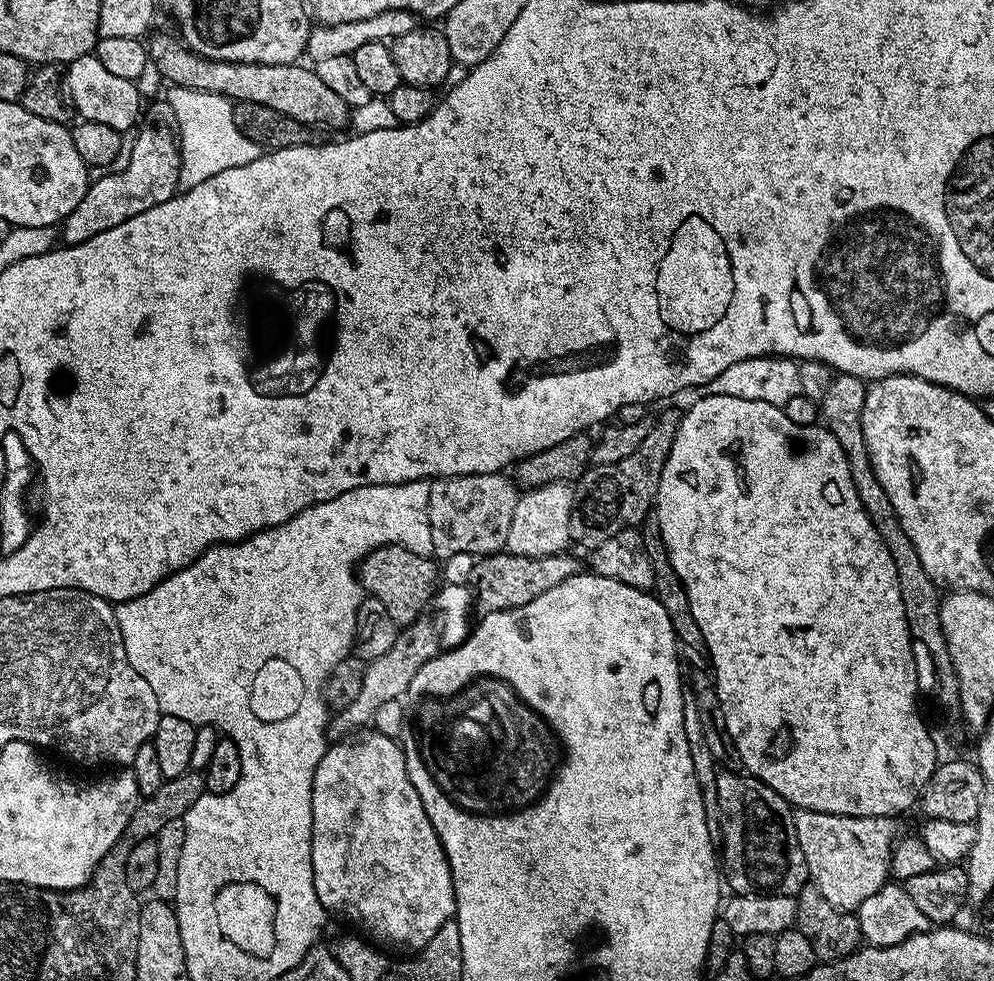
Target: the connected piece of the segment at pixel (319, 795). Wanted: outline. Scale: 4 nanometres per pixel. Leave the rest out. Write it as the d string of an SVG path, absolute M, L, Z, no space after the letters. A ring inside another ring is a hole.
M359 730L353 732L347 738L325 747L324 757L318 762L312 779L312 881L314 890L318 894L318 902L326 912L338 912L358 922L365 934L365 937L376 938L375 943L394 944L396 946L408 946L411 950L424 948L433 940L434 934L446 923L455 917L456 892L453 889L452 871L449 868L448 853L445 852L426 810L422 806L422 798L418 798L418 790L414 790L414 782L410 782L406 770L406 758L403 747L393 737L379 730ZM332 868L362 868L360 876L348 876Z

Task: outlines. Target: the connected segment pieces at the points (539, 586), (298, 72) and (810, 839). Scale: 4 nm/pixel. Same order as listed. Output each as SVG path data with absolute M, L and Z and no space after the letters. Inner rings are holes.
M499 552L477 559L464 574L465 585L469 586L473 593L473 613L483 618L491 613L520 608L532 602L534 598L538 598L539 595L552 590L554 586L560 585L566 578L577 575L580 570L578 562L569 554L563 552L534 559L529 556Z
M175 35L156 36L147 41L148 59L169 81L178 88L193 88L203 92L217 92L233 102L249 100L270 106L278 114L294 118L294 122L306 124L310 128L340 128L349 123L350 109L311 67L303 68L303 63L295 64L238 64L225 60L207 60L189 49Z
M808 808L795 813L794 830L798 834L798 846L802 846L802 858L806 858L811 883L816 885L830 906L855 913L870 894L878 894L882 885L889 883L891 854L898 839L896 822L896 816L835 816L829 812L811 812Z

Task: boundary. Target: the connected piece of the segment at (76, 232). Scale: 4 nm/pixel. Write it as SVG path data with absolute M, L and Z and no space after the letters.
M160 98L149 108L147 105L143 109L142 120L148 125L135 133L136 141L132 144L128 165L121 172L109 171L104 174L109 176L101 180L93 179L82 202L78 202L78 206L74 206L74 210L70 210L62 222L62 240L65 245L84 244L90 238L114 226L122 226L122 222L177 195L180 188L180 138L177 129L173 127L176 122L174 106L170 106L167 98Z

